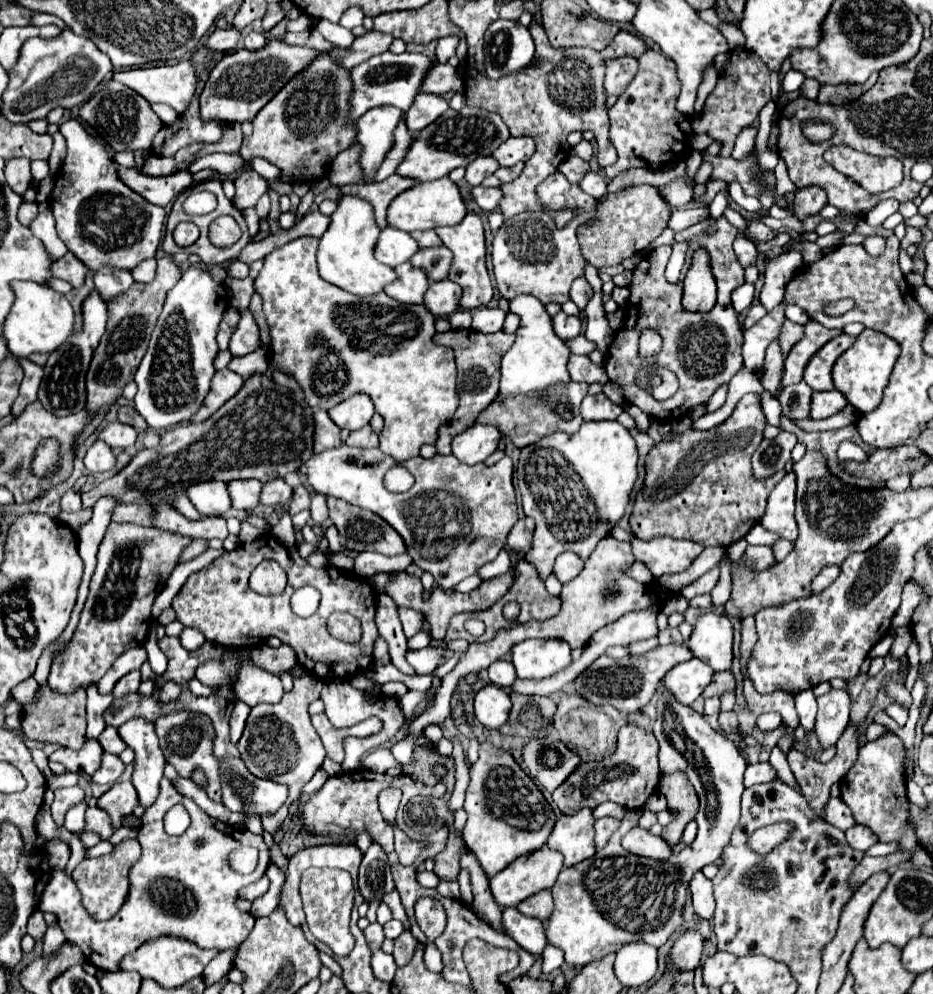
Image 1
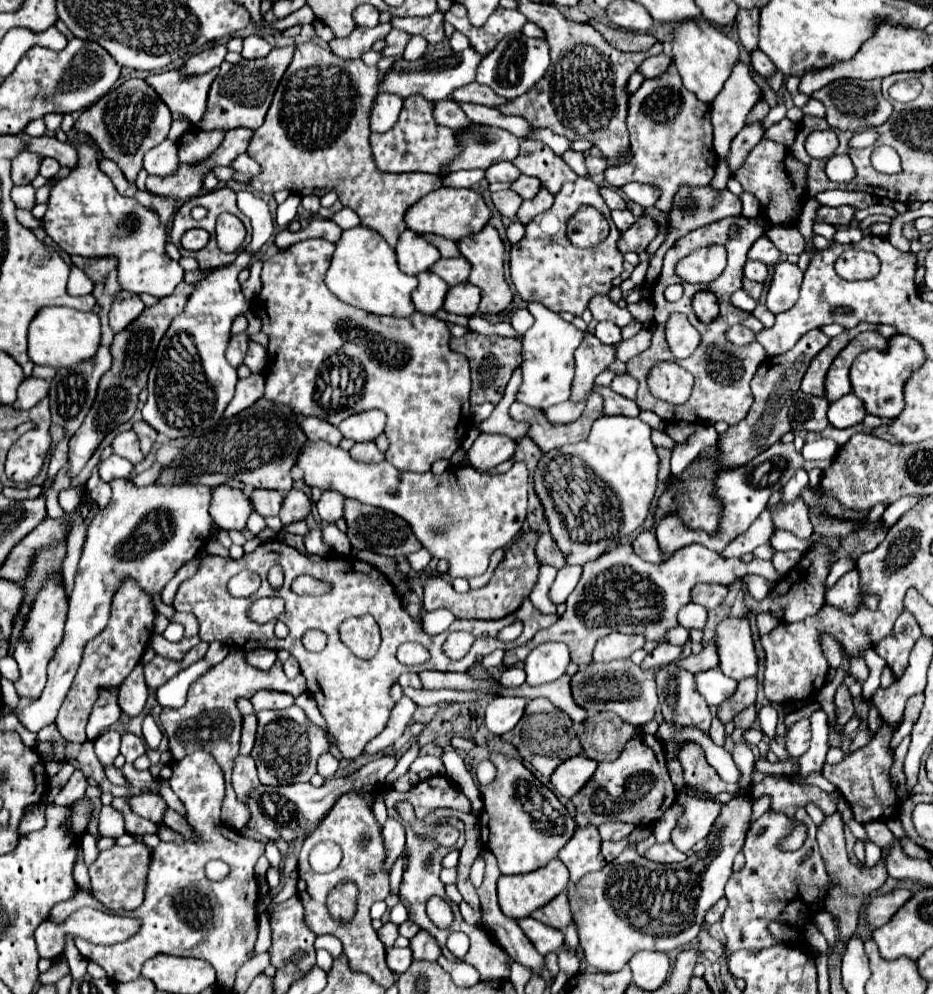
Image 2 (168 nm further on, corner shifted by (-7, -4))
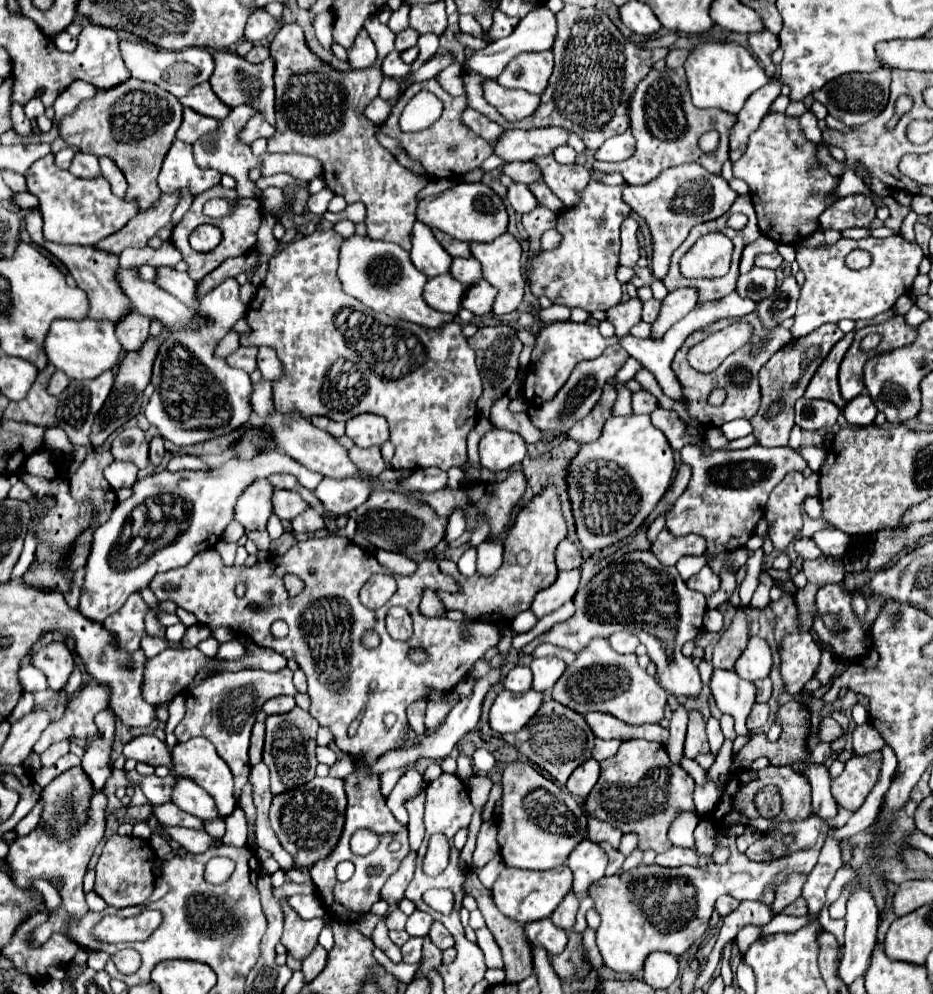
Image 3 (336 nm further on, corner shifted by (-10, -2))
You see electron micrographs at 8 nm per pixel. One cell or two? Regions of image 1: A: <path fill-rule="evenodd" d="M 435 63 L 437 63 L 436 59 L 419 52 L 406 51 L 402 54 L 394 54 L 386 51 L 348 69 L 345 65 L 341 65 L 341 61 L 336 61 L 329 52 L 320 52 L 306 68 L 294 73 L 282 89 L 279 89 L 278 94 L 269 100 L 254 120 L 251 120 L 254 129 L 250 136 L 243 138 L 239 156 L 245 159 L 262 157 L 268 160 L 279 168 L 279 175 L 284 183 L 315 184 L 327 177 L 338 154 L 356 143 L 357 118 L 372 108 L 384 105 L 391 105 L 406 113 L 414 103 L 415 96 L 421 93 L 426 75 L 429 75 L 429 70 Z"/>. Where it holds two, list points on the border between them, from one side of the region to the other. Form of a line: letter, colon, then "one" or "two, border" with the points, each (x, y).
A: two, border (351, 69), (352, 95), (349, 98), (348, 115), (356, 119)

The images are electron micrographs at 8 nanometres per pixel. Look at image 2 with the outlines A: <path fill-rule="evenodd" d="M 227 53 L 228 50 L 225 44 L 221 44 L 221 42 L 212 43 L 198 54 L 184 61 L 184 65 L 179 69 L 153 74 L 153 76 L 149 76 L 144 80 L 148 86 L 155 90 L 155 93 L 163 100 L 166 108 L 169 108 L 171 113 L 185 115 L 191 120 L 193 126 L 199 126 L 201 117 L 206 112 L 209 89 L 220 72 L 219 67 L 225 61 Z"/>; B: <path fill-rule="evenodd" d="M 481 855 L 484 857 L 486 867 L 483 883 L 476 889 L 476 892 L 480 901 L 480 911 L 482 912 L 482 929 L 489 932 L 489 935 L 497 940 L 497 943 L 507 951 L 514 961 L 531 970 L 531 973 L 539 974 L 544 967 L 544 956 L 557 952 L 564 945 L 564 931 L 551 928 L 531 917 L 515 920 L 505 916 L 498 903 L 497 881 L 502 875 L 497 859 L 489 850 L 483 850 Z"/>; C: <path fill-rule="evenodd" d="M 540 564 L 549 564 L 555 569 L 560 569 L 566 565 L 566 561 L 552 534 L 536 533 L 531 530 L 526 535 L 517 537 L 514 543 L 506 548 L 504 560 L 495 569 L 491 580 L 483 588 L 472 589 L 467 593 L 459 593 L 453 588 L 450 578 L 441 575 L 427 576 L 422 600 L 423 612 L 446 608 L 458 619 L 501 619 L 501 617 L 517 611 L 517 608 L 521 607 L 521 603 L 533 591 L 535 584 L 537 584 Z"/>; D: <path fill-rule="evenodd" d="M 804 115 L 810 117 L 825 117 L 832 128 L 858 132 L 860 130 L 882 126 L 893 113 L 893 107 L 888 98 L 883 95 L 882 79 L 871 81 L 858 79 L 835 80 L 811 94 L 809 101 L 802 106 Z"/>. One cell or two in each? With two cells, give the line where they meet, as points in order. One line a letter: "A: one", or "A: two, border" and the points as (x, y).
A: two, border (179, 68), (183, 74), (200, 74), (209, 71), (213, 67), (218, 68)
B: two, border (517, 920), (518, 926), (525, 937), (543, 957)
C: two, border (536, 533), (534, 552), (540, 563)
D: two, border (811, 97), (818, 100), (825, 108), (825, 116)

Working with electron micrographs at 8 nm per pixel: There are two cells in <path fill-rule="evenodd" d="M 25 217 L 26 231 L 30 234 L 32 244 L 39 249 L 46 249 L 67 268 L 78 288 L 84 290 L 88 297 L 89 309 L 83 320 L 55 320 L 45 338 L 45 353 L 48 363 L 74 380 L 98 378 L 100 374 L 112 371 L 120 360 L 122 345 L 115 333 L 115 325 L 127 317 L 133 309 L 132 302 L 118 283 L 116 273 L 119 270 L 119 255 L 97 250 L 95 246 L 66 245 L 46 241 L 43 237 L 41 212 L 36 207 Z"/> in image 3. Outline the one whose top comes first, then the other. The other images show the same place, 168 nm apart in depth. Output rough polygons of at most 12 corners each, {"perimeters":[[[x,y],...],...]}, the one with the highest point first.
{"perimeters":[[[41,212],[25,228],[84,290],[87,318],[120,323],[132,311],[119,284],[119,255],[46,241]],[[55,320],[48,363],[74,380],[112,371],[115,325]]]}

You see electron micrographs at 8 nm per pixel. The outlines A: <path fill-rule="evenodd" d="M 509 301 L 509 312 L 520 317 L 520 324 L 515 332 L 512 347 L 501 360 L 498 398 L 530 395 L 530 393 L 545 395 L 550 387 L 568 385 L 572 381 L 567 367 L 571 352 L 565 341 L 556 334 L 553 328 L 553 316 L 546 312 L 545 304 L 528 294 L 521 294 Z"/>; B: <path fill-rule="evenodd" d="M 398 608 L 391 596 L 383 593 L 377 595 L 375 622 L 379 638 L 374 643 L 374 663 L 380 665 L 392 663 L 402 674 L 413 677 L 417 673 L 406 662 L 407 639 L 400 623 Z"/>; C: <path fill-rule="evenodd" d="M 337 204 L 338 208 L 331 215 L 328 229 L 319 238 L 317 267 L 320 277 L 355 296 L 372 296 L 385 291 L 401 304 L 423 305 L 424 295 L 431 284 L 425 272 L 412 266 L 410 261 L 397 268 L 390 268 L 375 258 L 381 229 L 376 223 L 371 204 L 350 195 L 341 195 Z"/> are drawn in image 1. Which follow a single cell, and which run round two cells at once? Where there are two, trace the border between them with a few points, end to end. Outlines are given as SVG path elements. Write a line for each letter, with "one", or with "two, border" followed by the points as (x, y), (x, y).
A: one
B: two, border (379, 637), (387, 644), (391, 662)
C: two, border (392, 269), (398, 276), (385, 290)

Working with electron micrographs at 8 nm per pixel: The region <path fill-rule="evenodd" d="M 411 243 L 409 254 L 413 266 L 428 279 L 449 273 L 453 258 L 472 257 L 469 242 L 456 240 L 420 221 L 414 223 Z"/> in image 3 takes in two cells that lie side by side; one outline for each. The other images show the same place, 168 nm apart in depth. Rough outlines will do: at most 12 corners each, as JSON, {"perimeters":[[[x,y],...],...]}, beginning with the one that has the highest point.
{"perimeters":[[[414,223],[410,258],[428,279],[449,273],[453,258],[433,229]],[[433,229],[440,242],[452,258],[472,257],[469,242],[456,240]]]}

